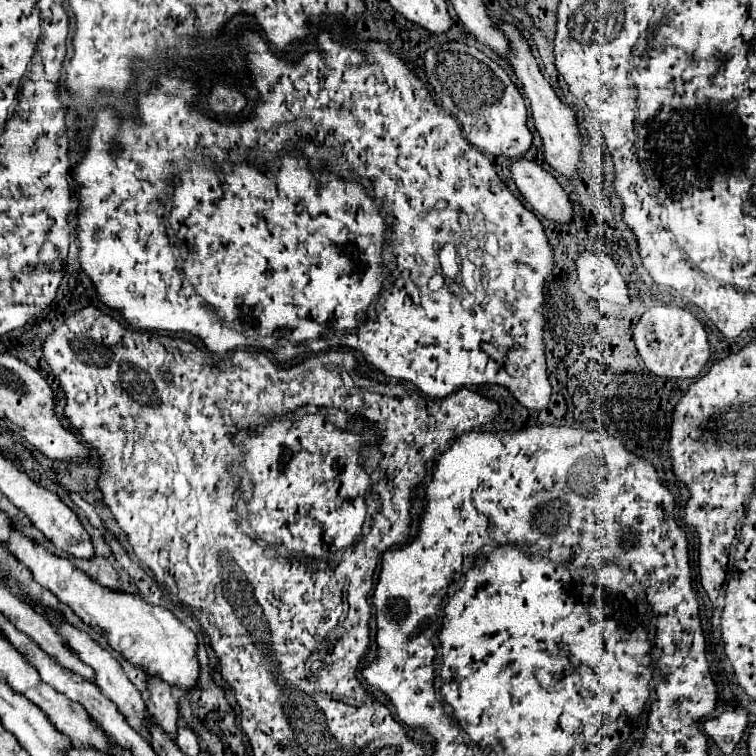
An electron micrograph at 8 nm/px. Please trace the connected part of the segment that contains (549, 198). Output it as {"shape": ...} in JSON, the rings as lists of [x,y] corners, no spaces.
{"shape":[[[516,157],[510,161],[508,171],[520,191],[520,195],[546,219],[568,223],[572,219],[572,207],[566,191],[542,165],[532,159]]]}

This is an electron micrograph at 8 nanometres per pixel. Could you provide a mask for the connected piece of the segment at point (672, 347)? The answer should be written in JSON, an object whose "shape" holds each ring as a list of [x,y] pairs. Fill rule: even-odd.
{"shape":[[[660,303],[650,307],[634,327],[634,343],[648,371],[662,377],[698,377],[710,357],[704,327],[694,319],[692,313],[676,305]]]}

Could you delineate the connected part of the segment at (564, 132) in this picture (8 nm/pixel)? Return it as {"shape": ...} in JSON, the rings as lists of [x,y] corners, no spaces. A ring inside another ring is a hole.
{"shape":[[[502,21],[500,25],[500,31],[504,33],[504,37],[510,41],[510,59],[508,63],[512,65],[518,81],[522,83],[524,87],[524,93],[526,97],[530,99],[530,109],[532,109],[532,117],[534,117],[534,123],[536,123],[536,129],[542,137],[542,143],[544,143],[544,159],[546,163],[550,163],[558,173],[562,173],[564,177],[572,177],[576,171],[578,171],[578,155],[580,155],[580,147],[582,147],[582,141],[580,141],[580,131],[578,131],[578,125],[576,125],[576,113],[572,111],[572,107],[566,107],[558,95],[554,93],[554,89],[550,87],[550,83],[544,79],[544,75],[540,73],[538,69],[538,63],[530,51],[530,45],[528,41],[522,37],[522,31],[508,23],[508,21]]]}

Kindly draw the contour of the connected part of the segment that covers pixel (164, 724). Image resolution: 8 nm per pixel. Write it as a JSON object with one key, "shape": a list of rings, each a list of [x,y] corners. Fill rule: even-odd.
{"shape":[[[148,675],[148,685],[142,691],[142,699],[154,721],[174,739],[174,729],[178,723],[178,705],[172,697],[172,685],[162,681],[158,675]]]}

